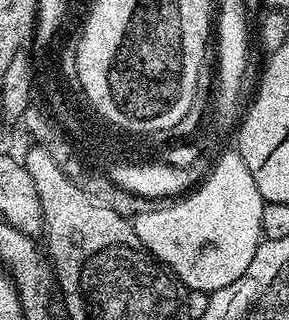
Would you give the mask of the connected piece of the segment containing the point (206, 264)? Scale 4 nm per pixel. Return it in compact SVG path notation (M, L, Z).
M230 151L215 163L214 170L208 175L206 173L204 180L193 191L169 203L159 204L159 209L144 210L138 218L133 218L132 224L140 243L157 261L162 262L183 286L186 284L187 290L195 289L211 294L228 287L228 283L236 283L236 279L240 279L240 275L248 271L248 263L252 263L259 245L264 240L260 227L263 204L260 191L252 179L252 171L248 171L238 152Z

